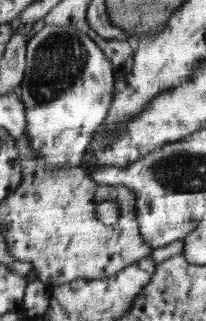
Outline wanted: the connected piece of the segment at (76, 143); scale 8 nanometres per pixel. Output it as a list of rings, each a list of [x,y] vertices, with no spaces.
[[[44,25],[27,42],[25,56],[26,67],[17,93],[25,106],[29,144],[53,168],[81,168],[95,130],[111,110],[114,66],[90,36],[71,26]]]

